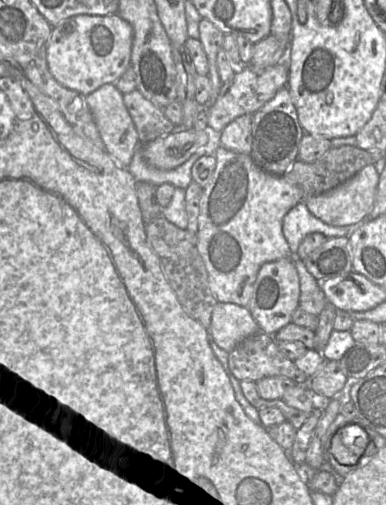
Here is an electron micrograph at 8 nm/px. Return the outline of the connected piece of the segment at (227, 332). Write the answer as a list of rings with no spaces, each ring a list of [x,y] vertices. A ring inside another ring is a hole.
[[[218,302],[208,328],[211,339],[230,352],[243,339],[259,331],[259,326],[246,306]]]

